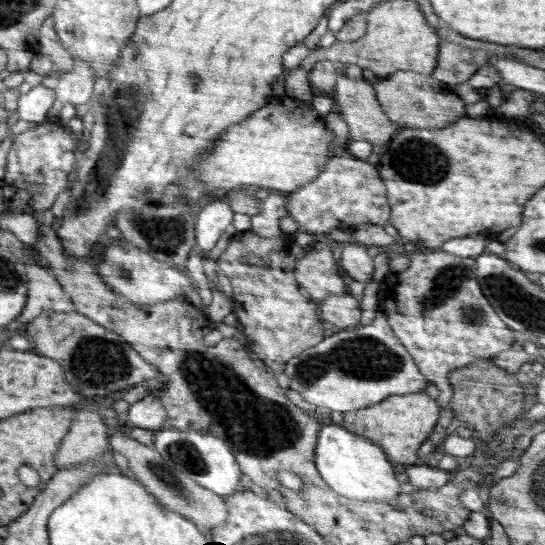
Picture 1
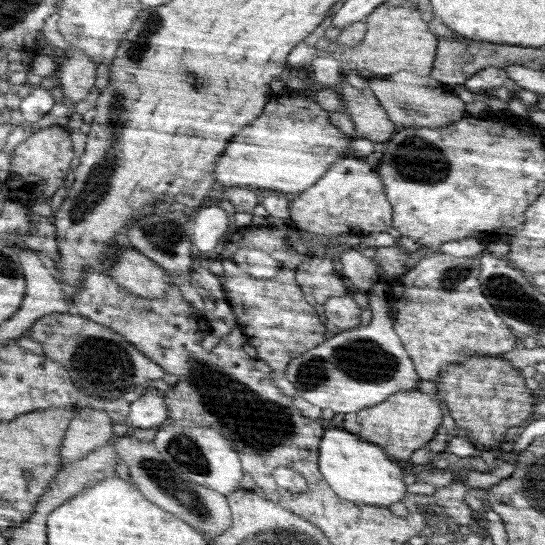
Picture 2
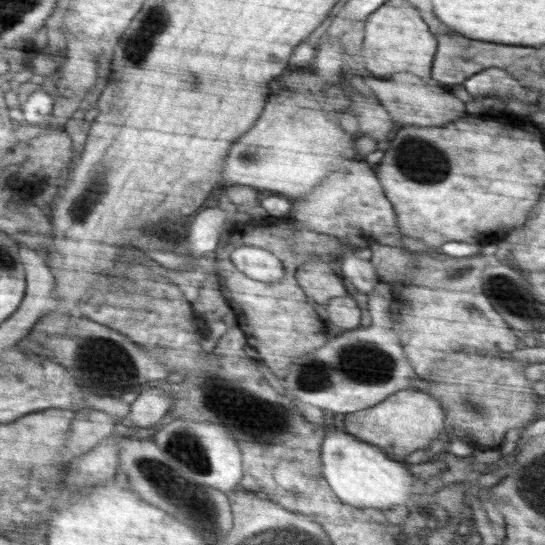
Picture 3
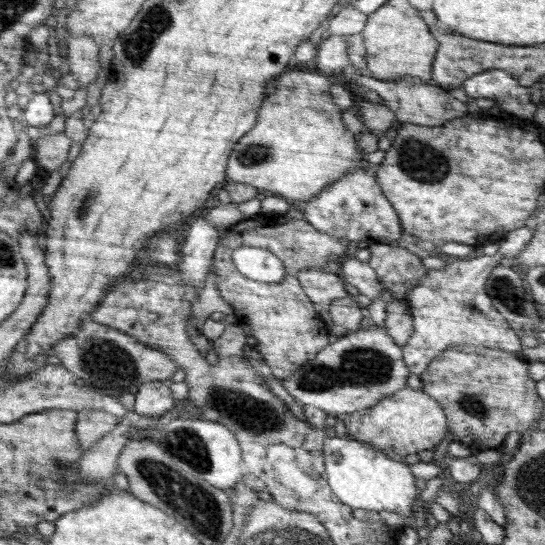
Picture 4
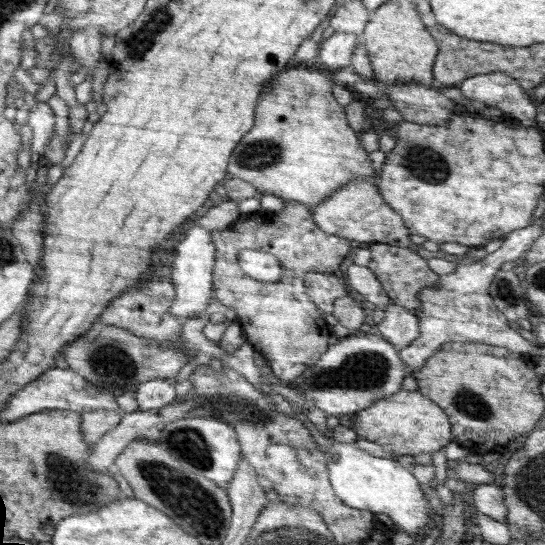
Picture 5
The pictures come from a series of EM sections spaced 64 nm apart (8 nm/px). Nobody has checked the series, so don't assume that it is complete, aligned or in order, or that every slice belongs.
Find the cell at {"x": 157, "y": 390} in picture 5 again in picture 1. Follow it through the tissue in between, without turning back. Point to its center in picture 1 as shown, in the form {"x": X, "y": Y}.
{"x": 149, "y": 415}

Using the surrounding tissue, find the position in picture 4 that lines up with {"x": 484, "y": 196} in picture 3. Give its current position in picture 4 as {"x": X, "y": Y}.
{"x": 484, "y": 196}

